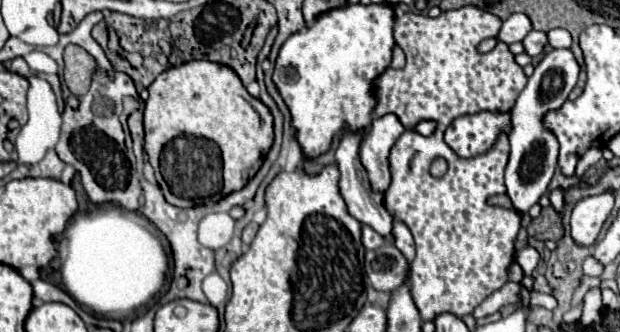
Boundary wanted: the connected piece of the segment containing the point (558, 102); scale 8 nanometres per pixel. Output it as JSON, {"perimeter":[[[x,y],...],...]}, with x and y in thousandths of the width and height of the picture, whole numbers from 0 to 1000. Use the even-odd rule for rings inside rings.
{"perimeter":[[[890,151],[865,199],[861,223],[852,235],[848,265],[839,277],[826,325],[826,392],[823,392],[823,482],[816,500],[816,566],[819,590],[835,639],[852,639],[871,590],[884,572],[884,554],[900,500],[900,428],[897,410],[877,380],[877,343],[884,331],[900,331],[913,301],[923,265],[932,247],[935,199],[919,151]]]}

